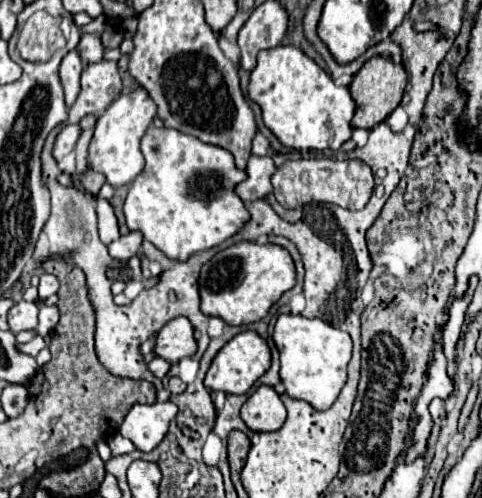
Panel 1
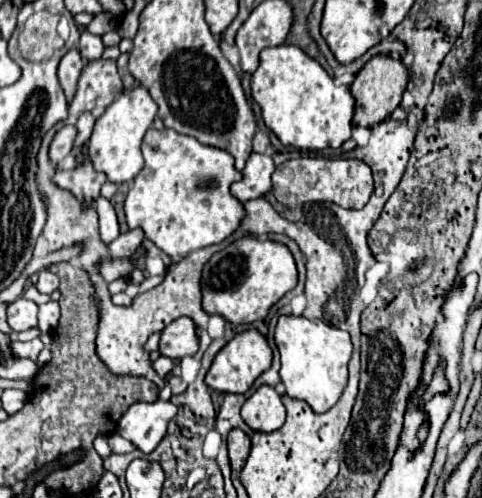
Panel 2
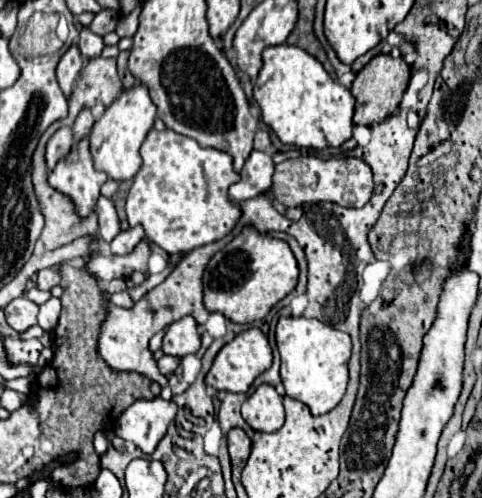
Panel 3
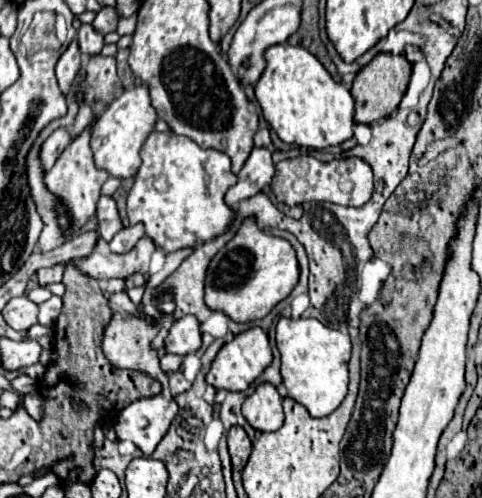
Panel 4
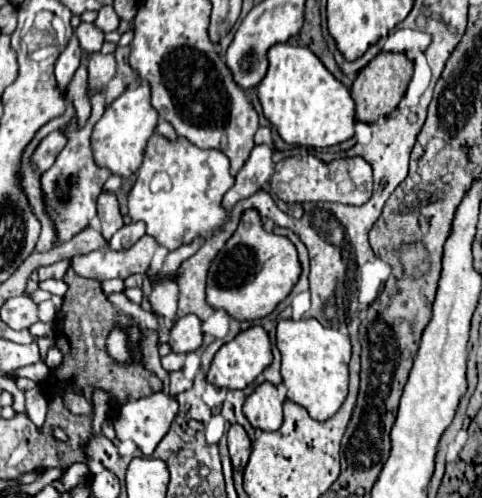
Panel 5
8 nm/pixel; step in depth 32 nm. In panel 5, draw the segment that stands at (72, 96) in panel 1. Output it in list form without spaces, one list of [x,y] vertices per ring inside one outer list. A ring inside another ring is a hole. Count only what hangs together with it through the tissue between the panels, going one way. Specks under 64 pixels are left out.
[[[72,36],[70,42],[68,42],[68,46],[64,48],[64,52],[58,56],[58,60],[54,64],[54,74],[56,74],[58,86],[62,90],[66,90],[68,82],[72,80],[72,74],[80,66],[80,60],[82,60],[82,48],[80,48],[76,36]]]

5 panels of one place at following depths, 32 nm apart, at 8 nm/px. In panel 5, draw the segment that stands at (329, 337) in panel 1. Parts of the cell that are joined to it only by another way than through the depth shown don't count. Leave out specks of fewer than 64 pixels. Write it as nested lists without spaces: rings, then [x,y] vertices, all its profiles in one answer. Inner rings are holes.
[[[280,320],[276,332],[276,346],[282,354],[282,378],[288,388],[288,398],[308,410],[314,420],[330,420],[346,400],[348,394],[348,362],[350,362],[350,336],[334,328],[324,328],[318,320]]]

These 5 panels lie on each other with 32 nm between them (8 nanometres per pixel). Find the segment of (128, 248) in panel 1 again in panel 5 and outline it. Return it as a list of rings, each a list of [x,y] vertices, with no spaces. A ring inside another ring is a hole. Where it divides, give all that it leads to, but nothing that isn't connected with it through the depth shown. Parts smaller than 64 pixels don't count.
[[[130,222],[126,226],[122,226],[110,240],[110,248],[112,250],[124,250],[130,248],[132,244],[136,244],[142,236],[146,234],[144,222]]]

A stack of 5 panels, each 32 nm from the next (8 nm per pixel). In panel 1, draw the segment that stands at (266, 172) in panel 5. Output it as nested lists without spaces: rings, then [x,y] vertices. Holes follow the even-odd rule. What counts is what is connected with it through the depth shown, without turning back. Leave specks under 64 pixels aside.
[[[250,156],[246,174],[248,178],[236,186],[236,194],[242,202],[260,200],[272,192],[270,178],[276,172],[276,166],[270,156]]]

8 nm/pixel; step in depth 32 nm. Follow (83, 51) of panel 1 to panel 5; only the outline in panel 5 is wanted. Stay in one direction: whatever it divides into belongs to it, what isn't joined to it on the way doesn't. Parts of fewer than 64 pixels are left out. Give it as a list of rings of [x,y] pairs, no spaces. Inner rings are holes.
[[[80,22],[80,26],[76,28],[76,36],[80,40],[80,46],[86,54],[94,54],[102,48],[104,44],[104,32],[96,26],[96,24],[88,24],[88,22]]]

